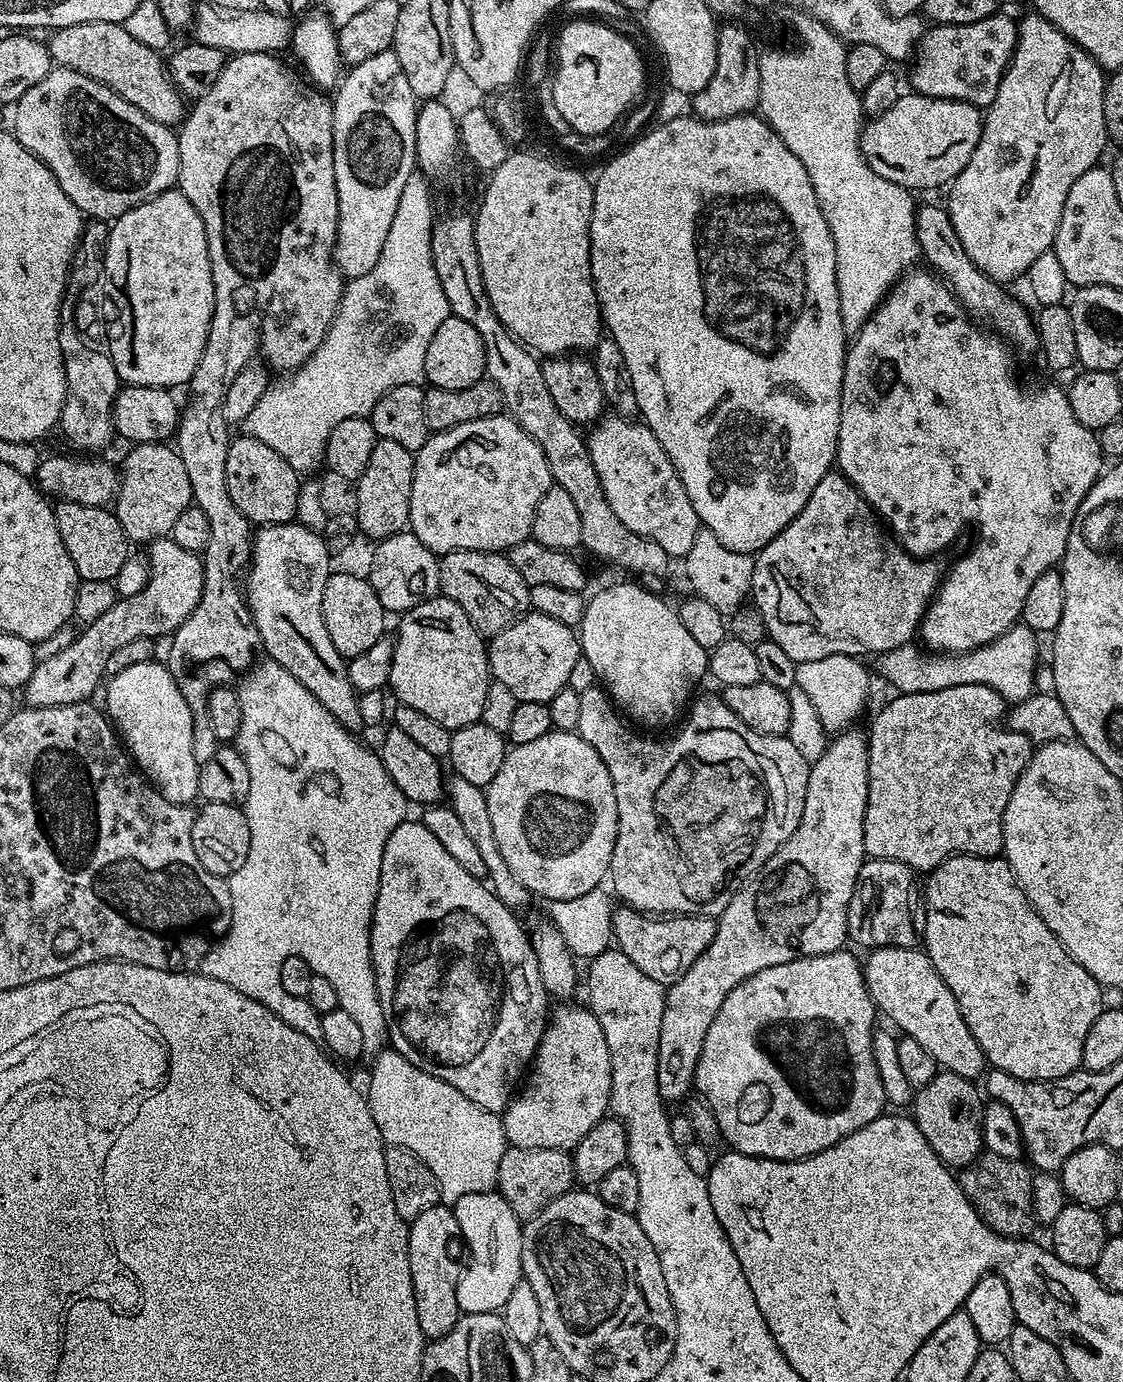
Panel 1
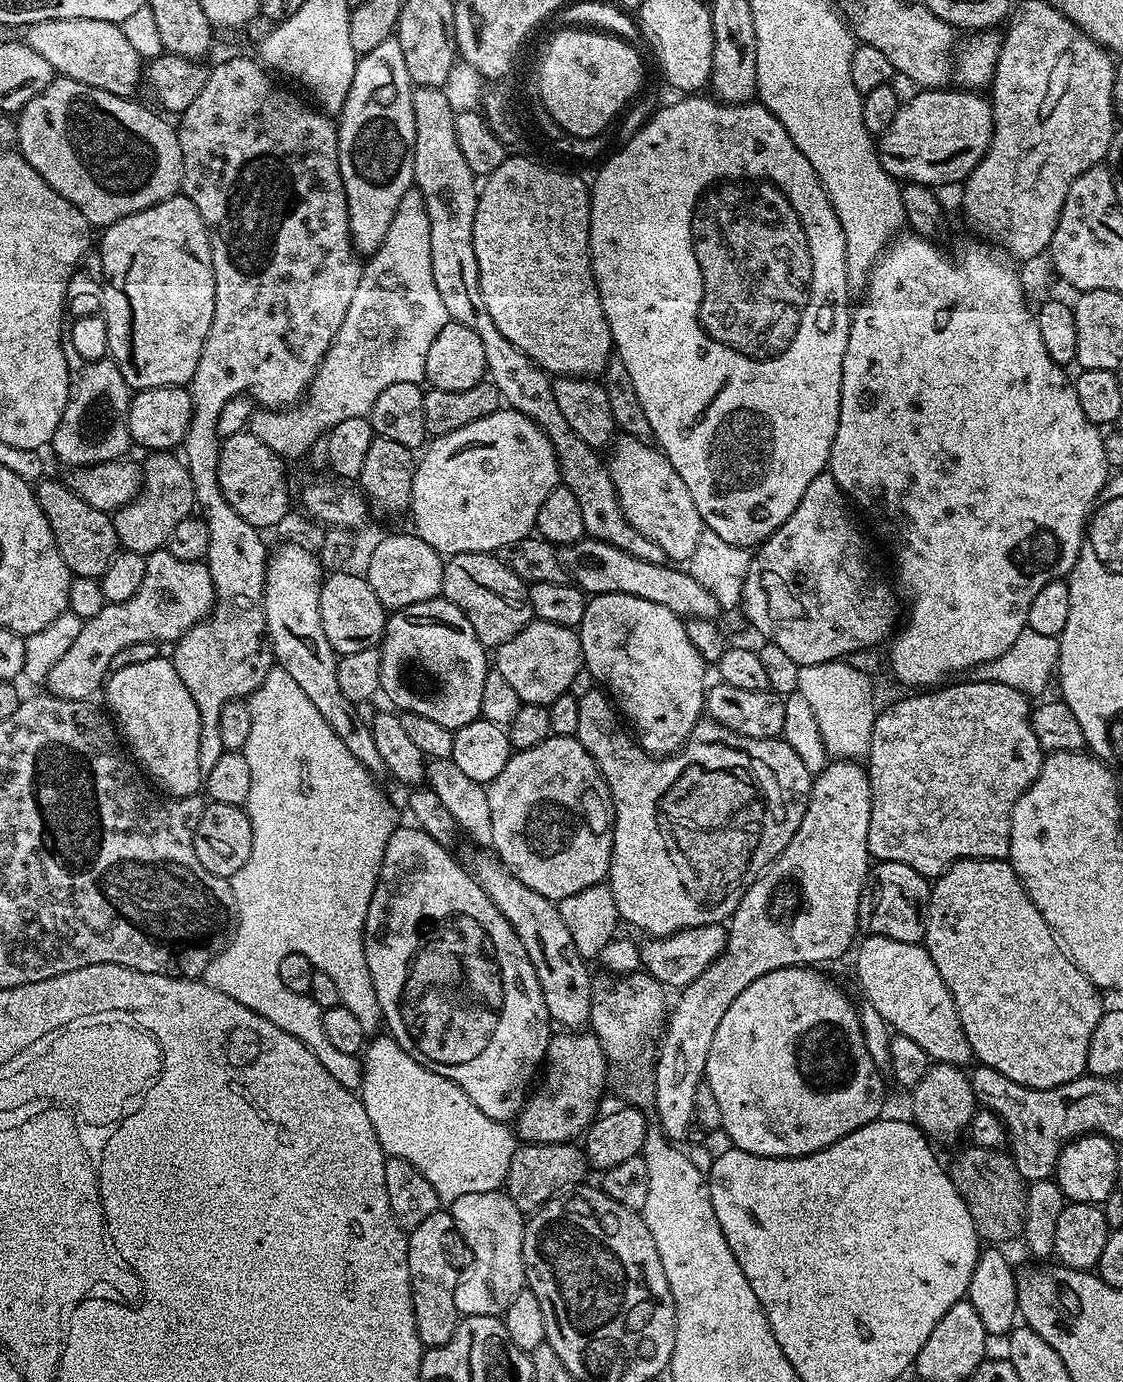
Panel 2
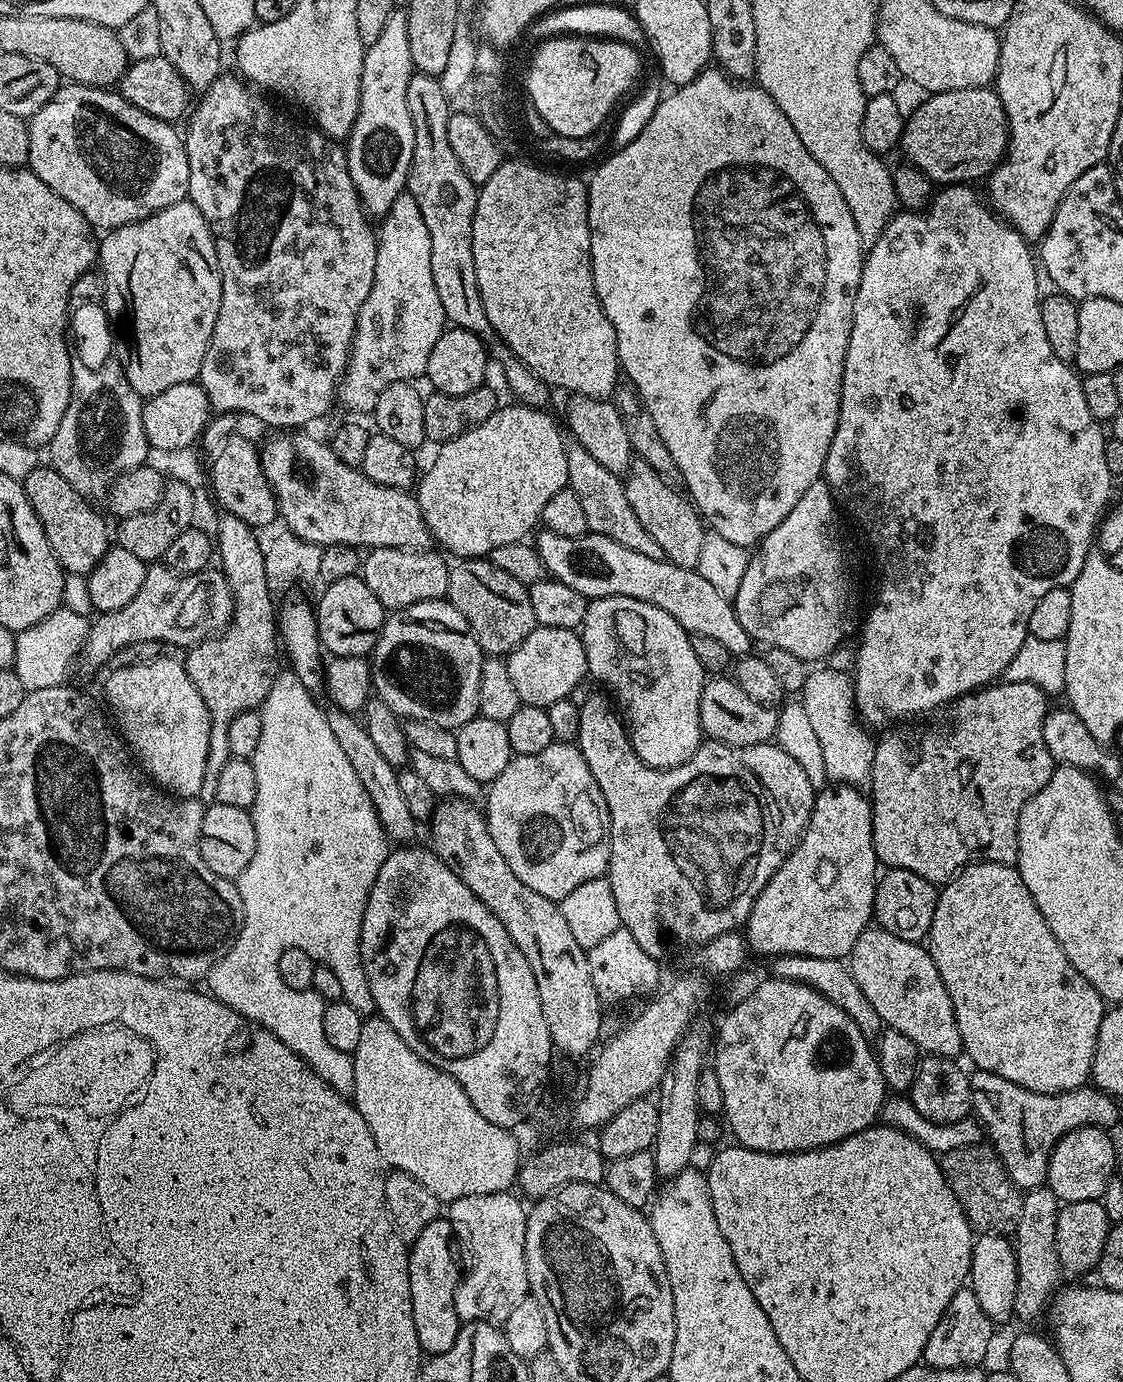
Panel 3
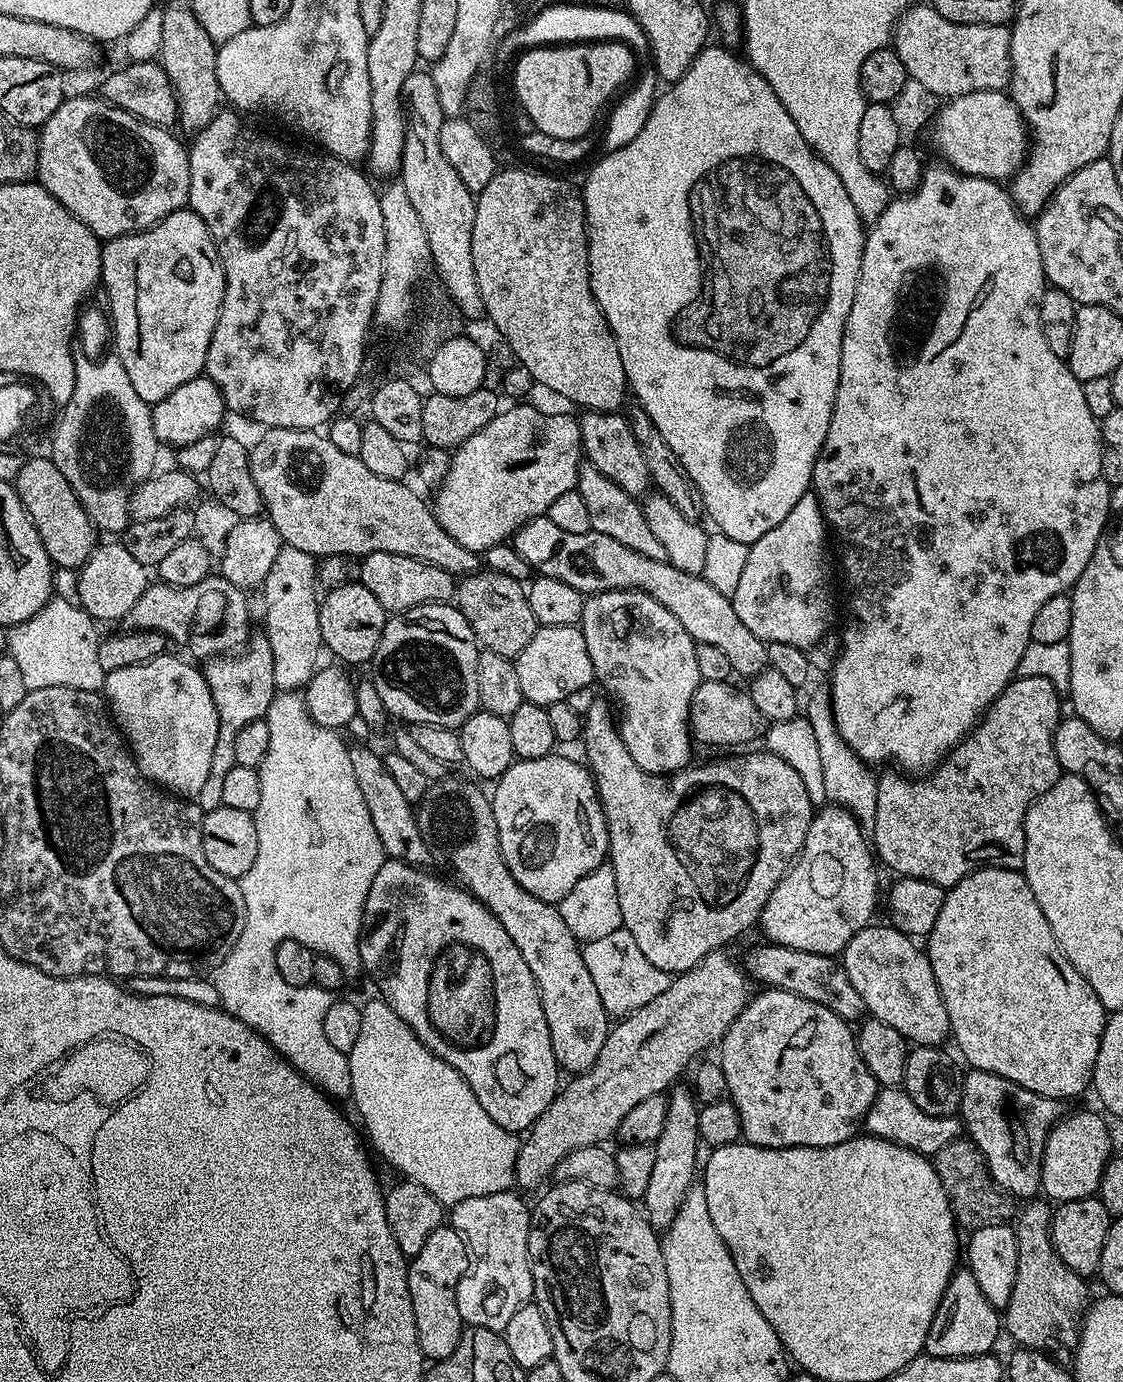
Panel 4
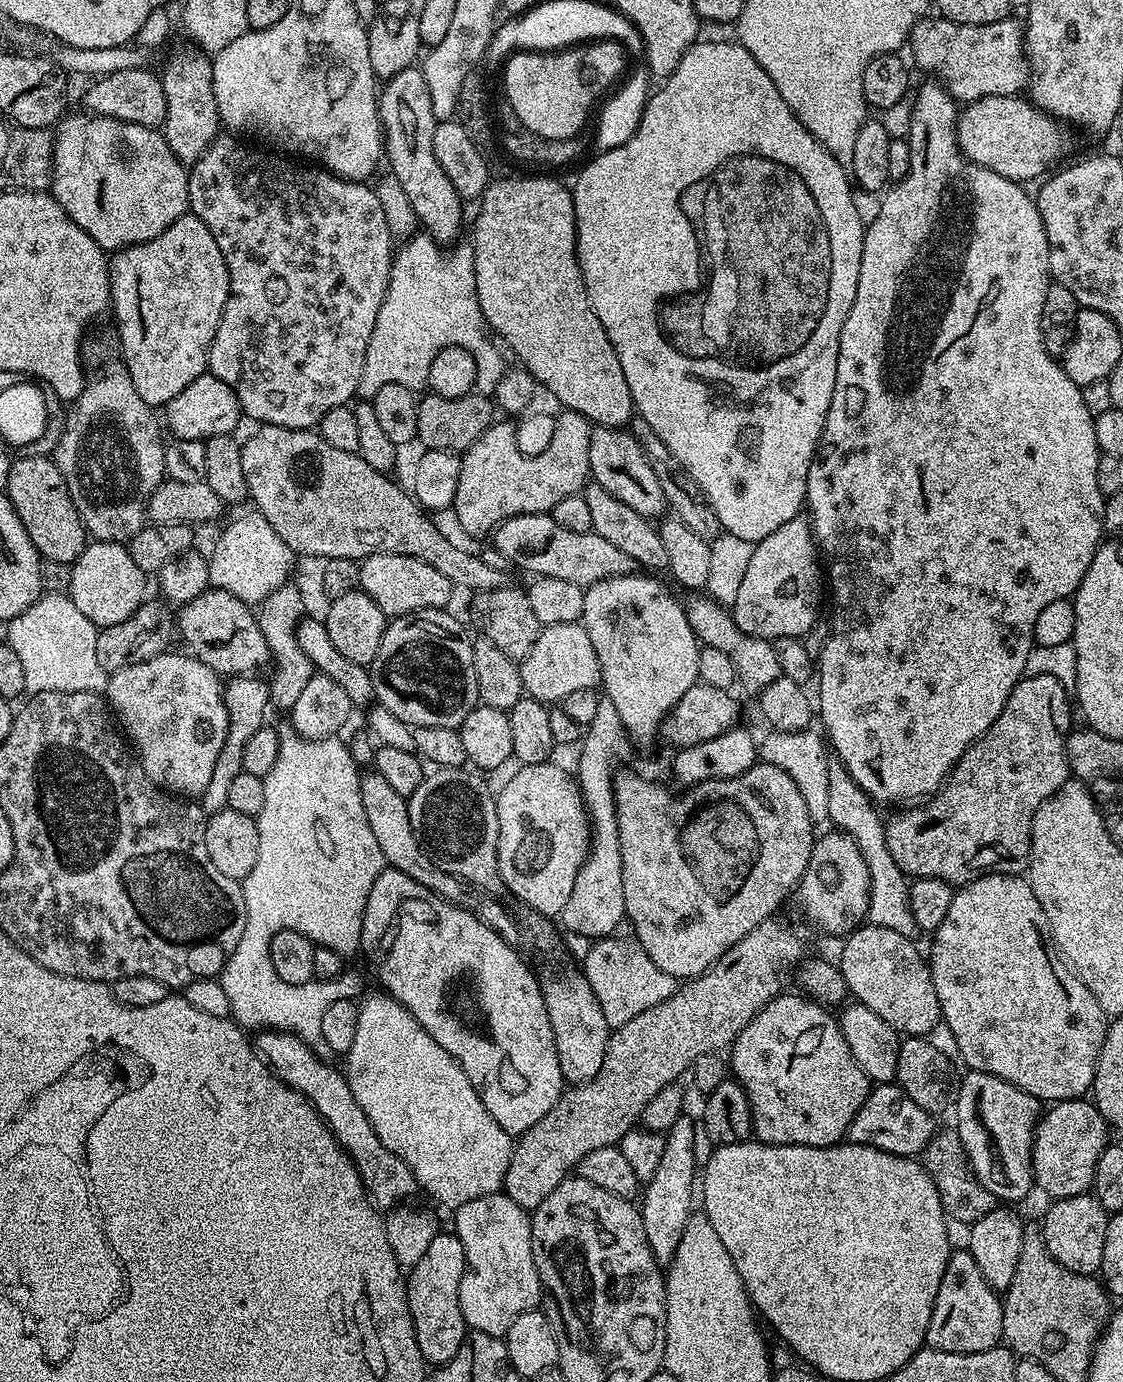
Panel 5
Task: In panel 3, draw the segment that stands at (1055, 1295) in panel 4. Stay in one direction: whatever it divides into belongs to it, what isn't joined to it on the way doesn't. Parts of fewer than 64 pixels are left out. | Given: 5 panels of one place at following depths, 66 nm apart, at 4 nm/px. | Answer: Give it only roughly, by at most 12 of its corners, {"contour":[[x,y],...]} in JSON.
{"contour":[[1023,1193],[1014,1233],[1019,1319],[1045,1315],[1061,1287],[1062,1202]]}

